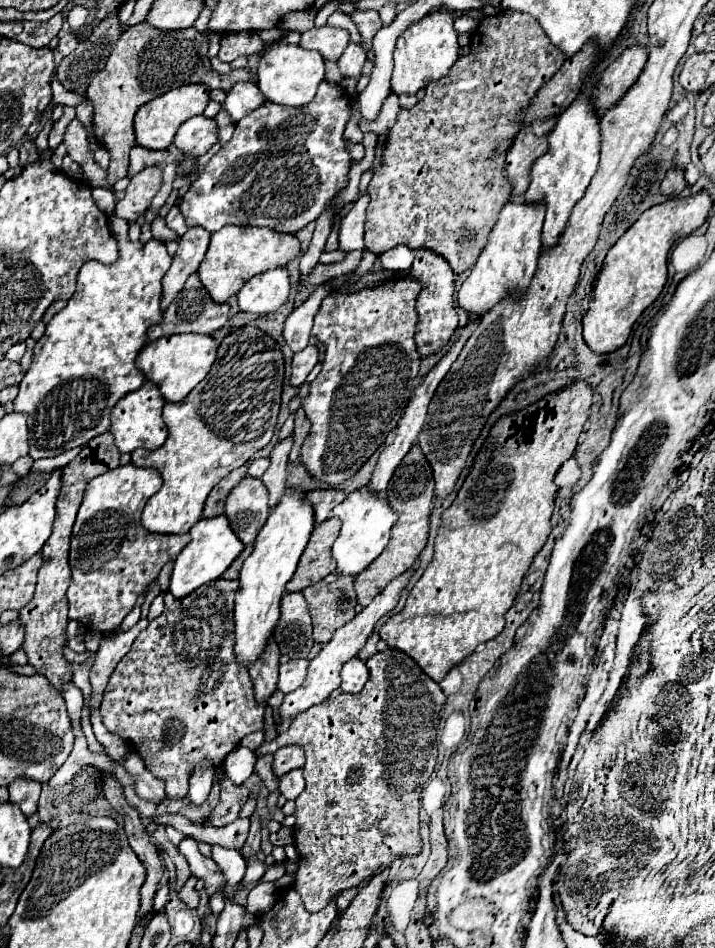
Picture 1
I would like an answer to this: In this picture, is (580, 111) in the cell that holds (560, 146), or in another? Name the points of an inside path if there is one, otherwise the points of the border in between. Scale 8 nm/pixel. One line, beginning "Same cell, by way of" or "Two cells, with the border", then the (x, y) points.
Same cell, by way of (559, 139)

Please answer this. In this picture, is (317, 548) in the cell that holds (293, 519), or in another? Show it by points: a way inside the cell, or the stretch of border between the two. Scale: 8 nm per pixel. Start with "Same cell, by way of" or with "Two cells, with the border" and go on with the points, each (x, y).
Two cells, with the border (286, 593), (286, 585), (295, 575), (299, 560), (309, 543), (316, 525)

